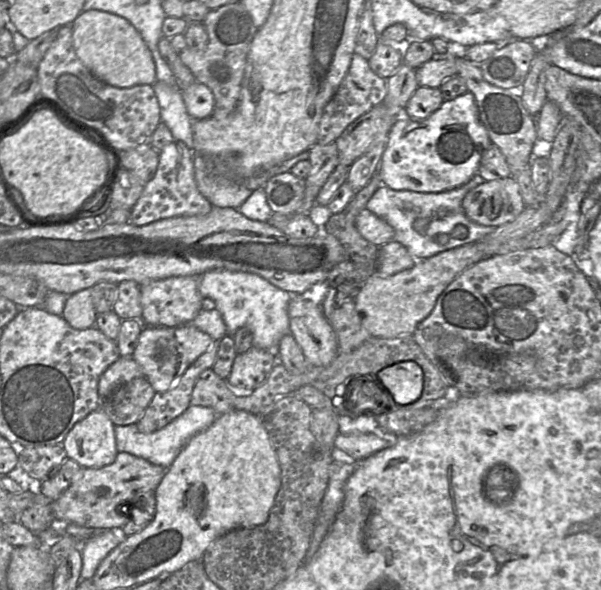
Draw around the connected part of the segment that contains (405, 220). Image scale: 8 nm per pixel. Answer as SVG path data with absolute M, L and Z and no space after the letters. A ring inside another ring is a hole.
M475 174L465 184L449 191L437 193L397 191L381 185L369 199L365 209L383 219L394 229L394 236L391 241L402 244L416 260L425 260L449 249L479 241L495 230L496 227L483 226L468 219L462 207L462 201L467 192L483 182L483 178ZM417 219L428 220L428 224L423 231L417 231L414 228L414 222ZM457 226L466 227L467 235L465 238L450 237ZM439 235L449 235L448 242L439 244Z

